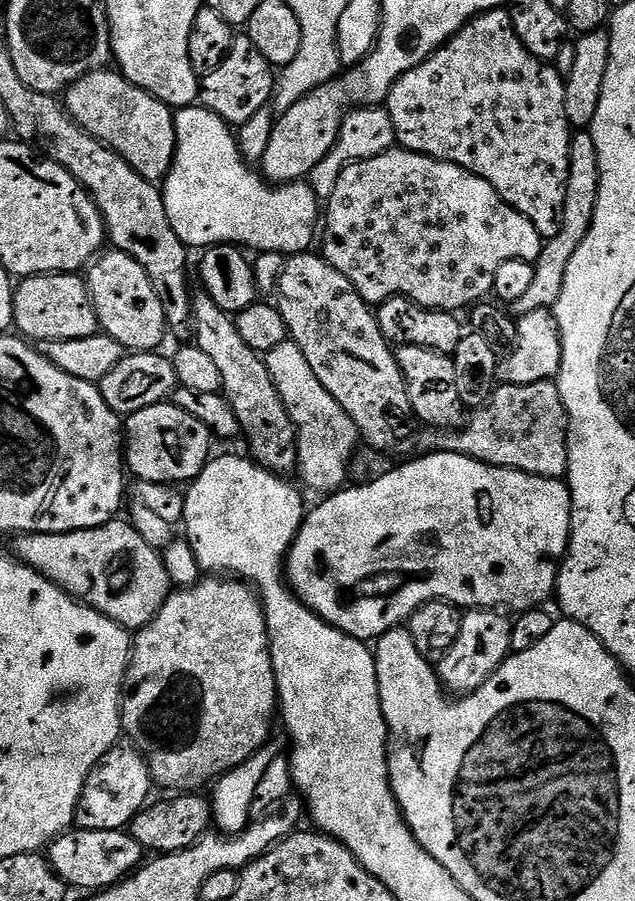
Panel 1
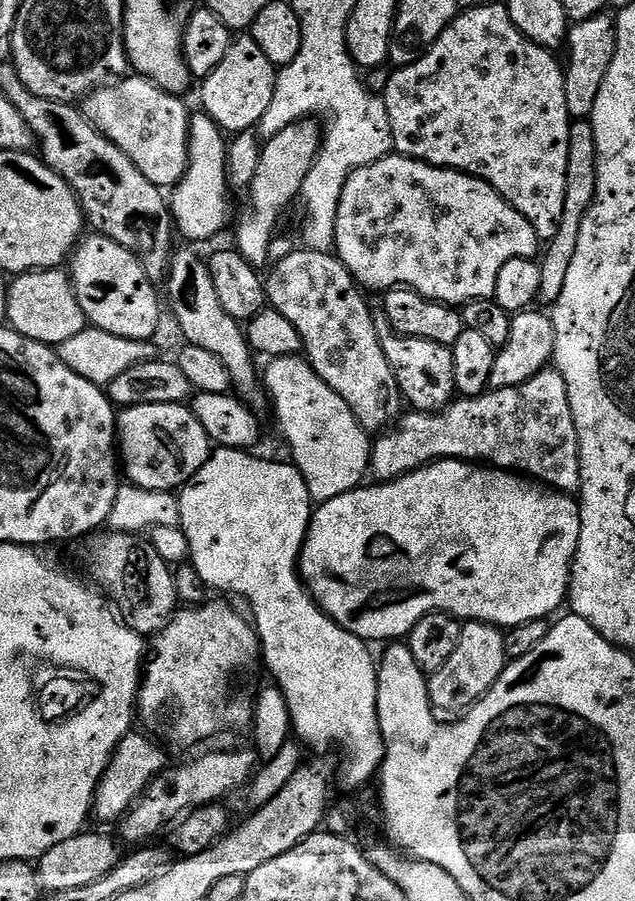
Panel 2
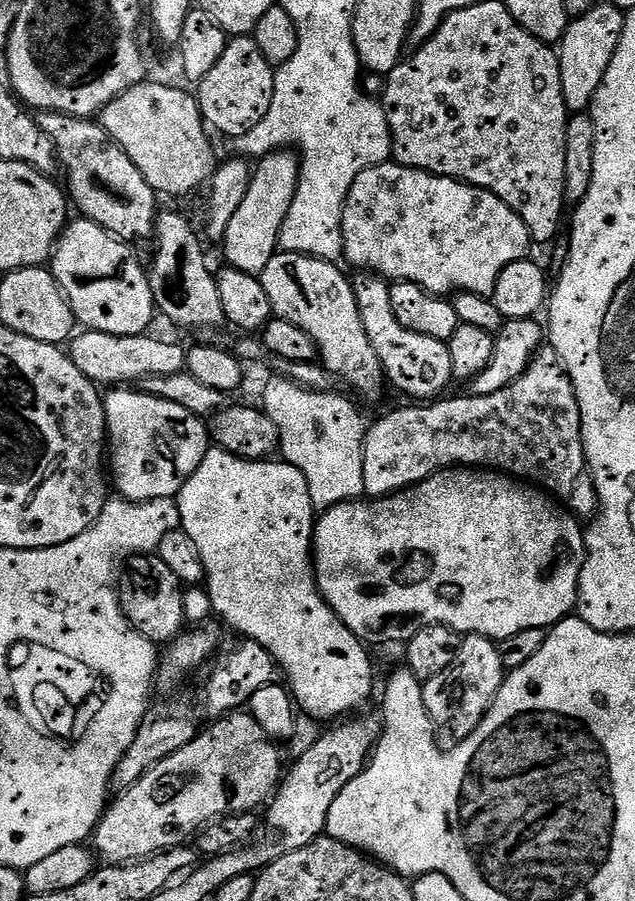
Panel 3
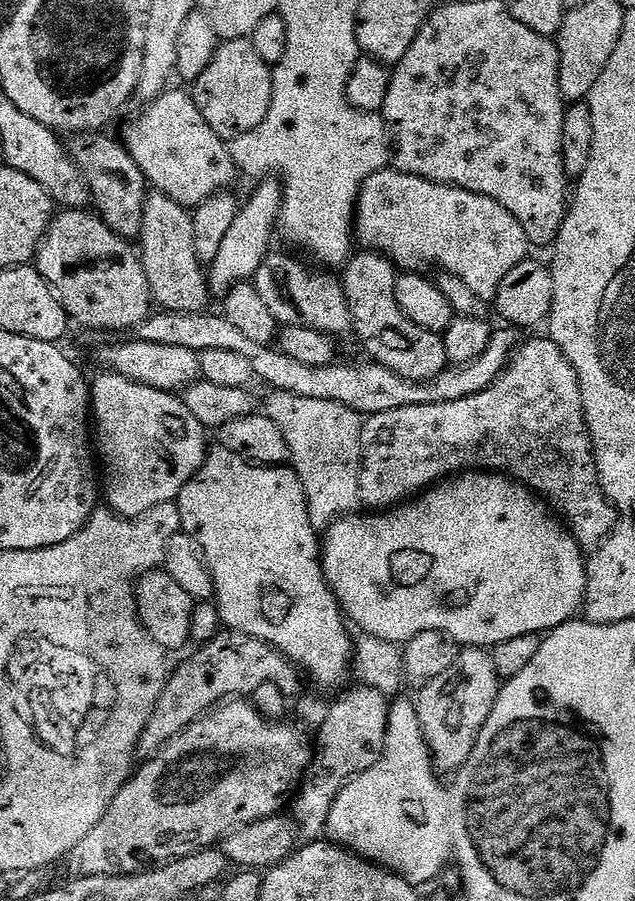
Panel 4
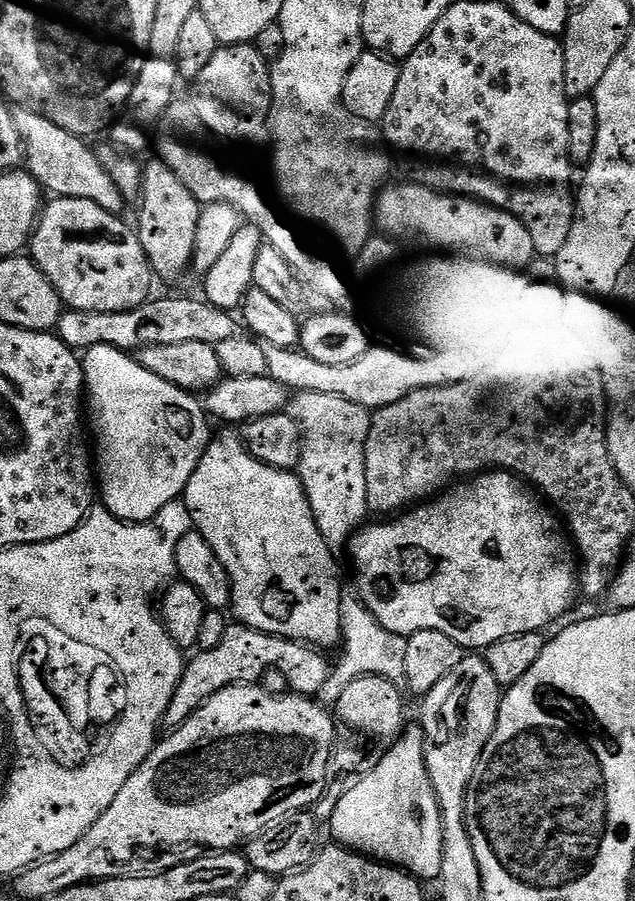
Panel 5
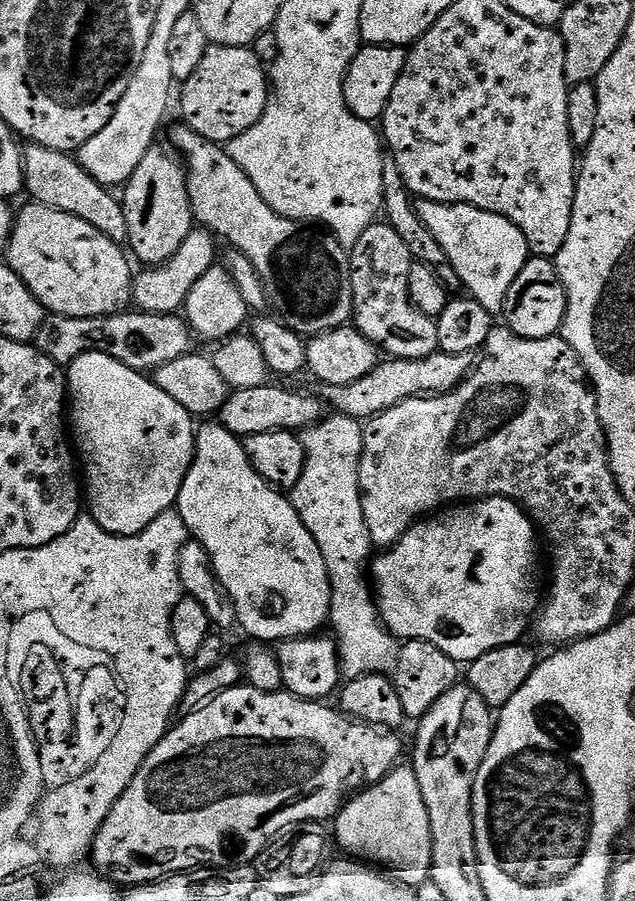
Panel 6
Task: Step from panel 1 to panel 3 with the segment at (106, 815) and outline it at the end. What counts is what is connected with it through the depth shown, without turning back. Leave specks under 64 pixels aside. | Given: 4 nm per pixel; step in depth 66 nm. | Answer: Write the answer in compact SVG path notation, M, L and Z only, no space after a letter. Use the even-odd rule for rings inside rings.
M247 638L237 641L233 648L228 648L225 652L223 649L207 669L208 681L201 686L200 693L196 696L197 705L188 700L180 700L177 704L157 703L149 707L148 713L142 718L142 726L138 726L138 734L130 750L126 750L122 762L118 762L112 775L112 788L117 793L125 792L127 788L134 786L134 782L138 782L138 778L142 778L151 768L158 766L162 758L170 758L170 754L182 750L182 746L191 742L201 727L200 716L204 722L212 722L217 717L243 709L248 700L254 698L255 692L262 690L262 686L270 686L281 679L279 664L265 648Z

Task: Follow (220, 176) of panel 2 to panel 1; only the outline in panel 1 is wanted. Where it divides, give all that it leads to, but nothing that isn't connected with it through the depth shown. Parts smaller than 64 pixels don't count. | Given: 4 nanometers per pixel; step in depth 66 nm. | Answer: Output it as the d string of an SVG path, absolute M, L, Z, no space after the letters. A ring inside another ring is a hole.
M193 106L190 108L179 109L175 113L176 117L176 153L172 159L172 165L167 176L162 181L162 191L164 194L164 205L166 206L166 218L170 218L170 226L174 226L174 234L178 234L178 238L182 238L182 242L187 244L189 249L203 250L211 248L214 244L230 244L239 246L241 249L249 250L253 248L256 252L284 252L283 254L295 254L297 252L307 252L313 247L312 239L318 236L318 221L322 216L322 202L317 196L316 191L312 189L311 183L293 182L290 184L282 184L273 186L269 181L265 180L259 171L251 172L249 161L245 160L239 150L237 137L234 135L233 129L222 118L218 118L218 114L211 112L209 108L203 106Z

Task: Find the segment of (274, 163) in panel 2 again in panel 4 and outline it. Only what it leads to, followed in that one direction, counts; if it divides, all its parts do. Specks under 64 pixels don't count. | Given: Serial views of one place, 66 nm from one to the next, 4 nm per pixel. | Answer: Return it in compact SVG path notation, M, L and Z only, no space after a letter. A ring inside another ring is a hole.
M264 178L257 184L260 185L257 186L256 193L248 201L245 199L241 203L240 213L234 218L230 231L222 242L222 250L218 250L218 258L214 258L214 262L207 269L208 286L213 297L223 297L234 285L255 277L256 271L270 255L271 248L268 247L272 244L272 227L279 216L281 219L286 208L284 185L276 178Z

